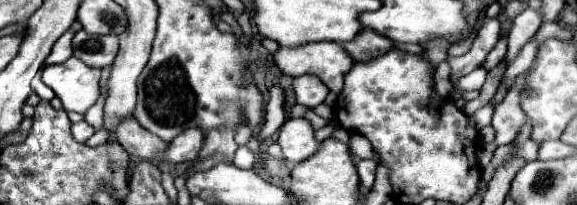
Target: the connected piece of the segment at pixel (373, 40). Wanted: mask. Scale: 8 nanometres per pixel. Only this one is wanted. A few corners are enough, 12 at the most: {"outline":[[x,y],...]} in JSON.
{"outline":[[362,28],[342,48],[352,60],[368,60],[394,48],[392,40]]}

